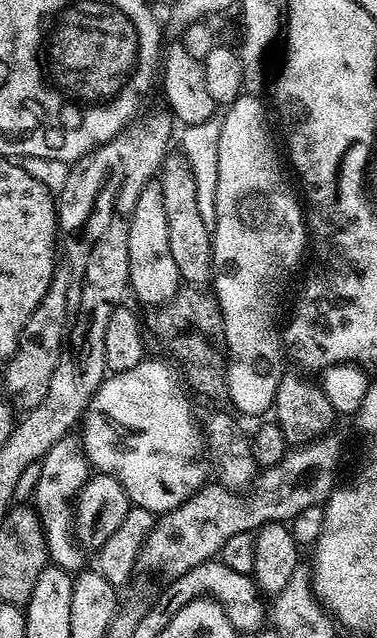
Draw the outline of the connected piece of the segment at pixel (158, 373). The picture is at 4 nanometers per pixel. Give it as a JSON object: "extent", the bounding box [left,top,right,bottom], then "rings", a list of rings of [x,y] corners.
{"extent":[83,360,207,516],"rings":[[[144,360],[140,362],[137,367],[133,367],[129,371],[110,373],[105,381],[101,383],[101,386],[98,387],[83,417],[83,427],[85,426],[83,445],[85,447],[85,457],[88,458],[90,467],[92,467],[94,471],[110,474],[115,481],[125,487],[130,503],[132,503],[134,507],[149,510],[154,516],[168,514],[171,510],[178,510],[186,500],[192,498],[207,482],[207,479],[205,479],[207,462],[204,457],[202,457],[202,459],[200,458],[200,454],[202,456],[203,451],[206,449],[207,442],[203,437],[202,431],[199,429],[199,422],[197,426],[196,420],[193,419],[193,406],[189,403],[188,396],[185,395],[186,387],[183,385],[183,382],[183,387],[181,387],[181,382],[177,379],[178,371],[176,369],[174,370],[175,371],[165,362],[150,362],[150,360]]]}

